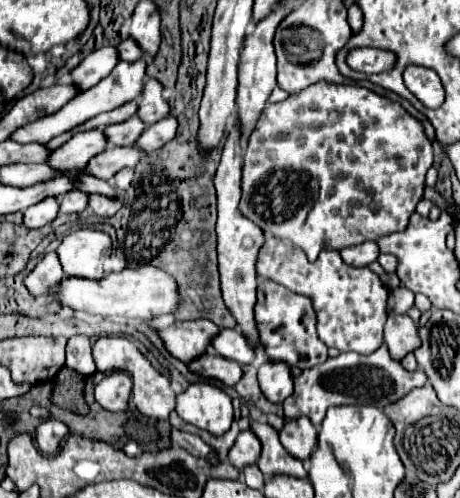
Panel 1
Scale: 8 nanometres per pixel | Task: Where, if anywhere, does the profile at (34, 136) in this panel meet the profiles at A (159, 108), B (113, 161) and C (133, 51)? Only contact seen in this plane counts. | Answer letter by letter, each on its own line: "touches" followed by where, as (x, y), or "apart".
A: touches (142, 88)
B: apart
C: touches (131, 62)

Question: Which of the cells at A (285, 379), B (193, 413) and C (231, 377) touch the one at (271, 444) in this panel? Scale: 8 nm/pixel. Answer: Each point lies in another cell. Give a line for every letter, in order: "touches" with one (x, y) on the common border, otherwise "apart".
A: apart
B: apart
C: apart

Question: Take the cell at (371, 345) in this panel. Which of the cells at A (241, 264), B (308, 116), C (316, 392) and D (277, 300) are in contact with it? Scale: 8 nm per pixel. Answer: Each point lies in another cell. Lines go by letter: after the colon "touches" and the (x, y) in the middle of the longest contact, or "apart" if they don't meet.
A: touches (257, 255)
B: touches (300, 248)
C: touches (362, 354)
D: touches (301, 294)

